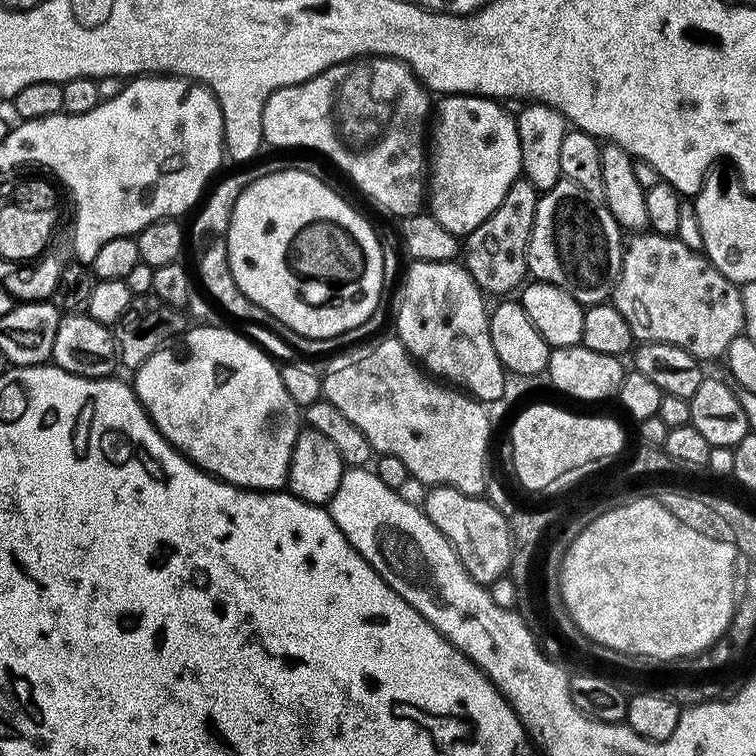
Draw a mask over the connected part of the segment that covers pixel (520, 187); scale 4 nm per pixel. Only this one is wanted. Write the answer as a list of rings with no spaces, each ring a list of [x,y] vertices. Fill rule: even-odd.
[[[523,178],[514,181],[510,190],[506,190],[506,198],[502,198],[502,206],[498,206],[498,210],[494,210],[494,214],[490,214],[482,226],[463,237],[462,263],[481,292],[493,292],[496,298],[500,298],[515,293],[525,283],[529,275],[528,243],[540,197],[541,193],[530,181]]]

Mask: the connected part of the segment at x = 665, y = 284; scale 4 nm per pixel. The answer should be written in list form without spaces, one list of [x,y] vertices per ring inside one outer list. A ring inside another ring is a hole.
[[[645,230],[639,234],[632,234],[627,237],[624,245],[622,266],[620,267],[620,277],[616,279],[616,285],[612,287],[610,303],[616,307],[618,314],[622,314],[622,318],[626,318],[626,326],[630,326],[632,335],[637,341],[646,344],[669,344],[670,346],[685,348],[691,356],[696,357],[696,359],[701,362],[707,362],[707,360],[719,361],[730,346],[730,342],[734,342],[734,338],[738,338],[744,332],[743,291],[741,291],[737,285],[733,284],[731,280],[727,280],[727,278],[708,261],[707,256],[690,250],[690,246],[686,246],[686,242],[682,242],[677,235],[663,236],[657,232]]]

